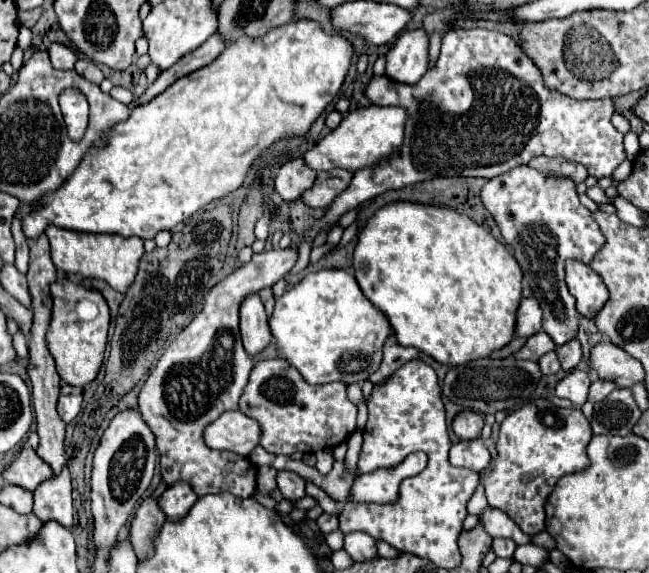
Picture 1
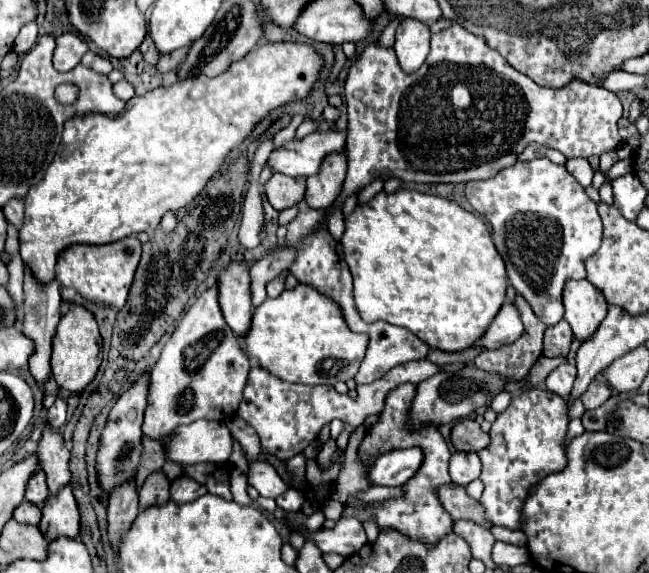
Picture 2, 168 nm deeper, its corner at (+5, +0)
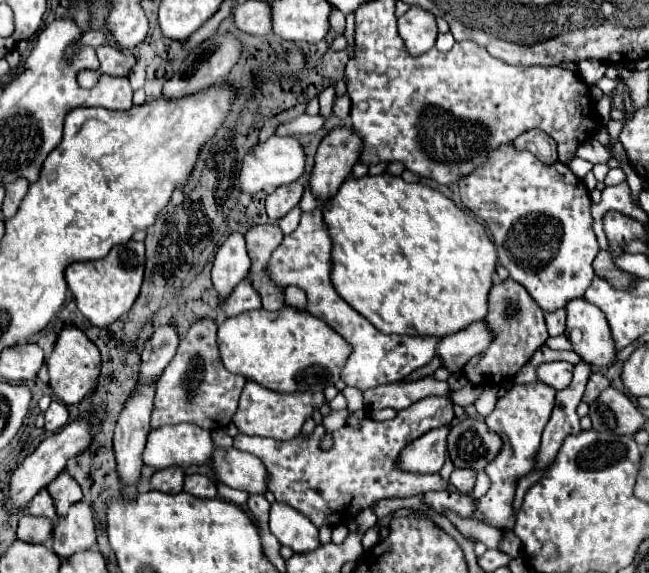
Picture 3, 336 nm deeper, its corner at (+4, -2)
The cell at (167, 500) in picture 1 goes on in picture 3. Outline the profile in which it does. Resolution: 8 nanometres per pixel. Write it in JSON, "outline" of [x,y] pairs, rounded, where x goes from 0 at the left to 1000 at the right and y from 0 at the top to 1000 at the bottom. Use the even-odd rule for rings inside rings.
{"outline":[[[297,825],[297,829],[285,832],[282,857],[294,860],[300,867],[313,867],[313,871],[334,867],[334,846],[325,843],[325,836],[319,829],[307,829],[307,825]]]}

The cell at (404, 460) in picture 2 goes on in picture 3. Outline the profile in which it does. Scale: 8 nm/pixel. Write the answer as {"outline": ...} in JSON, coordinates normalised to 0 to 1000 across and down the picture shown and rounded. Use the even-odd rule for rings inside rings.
{"outline":[[[673,745],[673,752],[658,752],[649,766],[639,766],[624,780],[615,798],[615,815],[643,825],[676,825],[689,794],[689,759],[692,745]]]}

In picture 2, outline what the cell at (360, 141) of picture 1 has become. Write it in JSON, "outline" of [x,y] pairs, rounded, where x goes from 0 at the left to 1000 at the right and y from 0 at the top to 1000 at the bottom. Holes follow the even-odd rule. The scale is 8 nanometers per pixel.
{"outline":[[[487,229],[465,246],[447,246],[435,260],[422,264],[413,277],[422,302],[444,309],[478,309],[493,298],[493,288],[505,267],[527,267],[533,253],[533,229]]]}

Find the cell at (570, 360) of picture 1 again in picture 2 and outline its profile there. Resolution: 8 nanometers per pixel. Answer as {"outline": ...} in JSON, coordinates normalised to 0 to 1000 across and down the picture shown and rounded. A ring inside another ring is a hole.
{"outline":[[[872,560],[844,571],[838,581],[838,623],[875,623],[881,588],[881,571]]]}

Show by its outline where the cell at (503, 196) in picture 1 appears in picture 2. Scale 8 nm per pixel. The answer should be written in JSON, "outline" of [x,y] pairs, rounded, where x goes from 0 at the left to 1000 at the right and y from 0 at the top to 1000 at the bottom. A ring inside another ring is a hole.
{"outline":[[[832,274],[832,277],[823,277],[823,281],[814,281],[814,284],[804,284],[798,281],[795,288],[789,291],[780,291],[773,295],[767,305],[761,305],[758,312],[752,316],[721,316],[718,319],[718,347],[724,351],[724,358],[730,361],[730,368],[743,372],[752,389],[758,393],[758,403],[761,403],[761,428],[767,435],[767,442],[773,445],[777,459],[780,459],[780,473],[783,473],[783,487],[786,494],[792,497],[795,511],[804,515],[817,532],[820,532],[820,543],[829,550],[829,557],[841,567],[841,571],[851,571],[857,564],[863,564],[869,557],[869,532],[866,532],[866,501],[875,487],[900,487],[903,483],[903,452],[921,438],[924,431],[924,421],[928,421],[928,386],[924,386],[924,375],[921,375],[921,365],[918,365],[918,354],[909,351],[909,344],[900,337],[900,326],[884,312],[881,302],[872,298],[872,291],[863,291],[851,281],[844,281],[841,274]]]}

